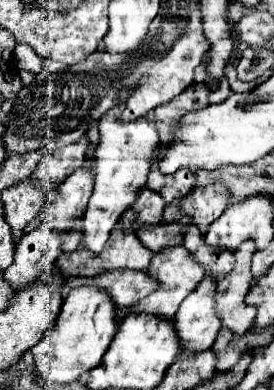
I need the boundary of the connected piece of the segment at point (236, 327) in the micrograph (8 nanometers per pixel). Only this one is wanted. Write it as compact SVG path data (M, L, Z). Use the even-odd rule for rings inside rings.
M243 241L235 253L235 267L229 277L217 283L217 309L223 327L231 329L235 335L243 335L253 327L253 317L257 309L245 305L245 297L253 285L251 257L255 253L253 241Z

